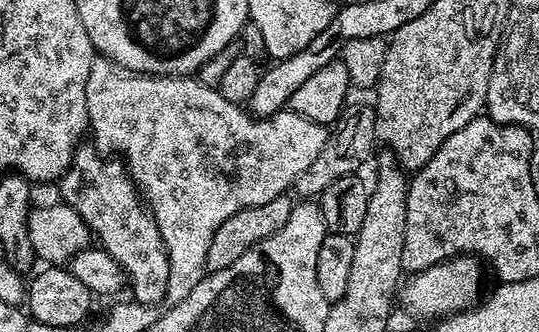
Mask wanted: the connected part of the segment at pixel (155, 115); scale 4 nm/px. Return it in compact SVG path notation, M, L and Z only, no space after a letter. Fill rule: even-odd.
M96 57L96 58L93 58L93 60L92 60L92 64L91 64L91 65L90 65L90 77L89 77L89 78L88 78L88 80L87 80L87 81L86 81L86 99L92 99L92 95L96 95L96 103L92 103L92 107L96 107L96 111L92 111L92 118L91 118L91 119L96 119L96 128L94 128L94 129L93 129L93 130L91 130L91 131L100 131L100 139L104 139L104 143L108 143L108 147L128 147L128 151L140 151L140 147L156 147L156 151L160 151L160 163L158 163L158 161L156 161L156 151L152 151L152 153L150 153L150 155L152 155L152 157L150 157L150 161L140 161L140 163L138 163L138 161L136 161L136 163L134 163L134 161L132 161L132 159L124 159L124 164L125 164L125 166L126 166L126 167L127 167L127 169L128 169L128 174L129 174L129 175L130 175L130 177L131 177L131 179L132 179L132 181L133 181L133 183L134 183L134 184L135 184L135 186L136 186L136 188L137 188L137 191L138 191L138 192L139 192L139 193L140 193L140 194L141 194L141 198L142 198L142 199L143 199L143 200L144 200L144 202L145 202L145 203L147 203L147 205L148 205L148 209L149 209L149 211L150 211L150 212L151 212L151 214L152 214L152 216L153 216L153 217L154 217L154 219L155 219L155 224L156 224L156 225L158 225L158 229L159 229L159 233L161 233L161 234L162 234L162 239L163 239L163 243L164 243L164 248L165 248L165 249L166 249L166 251L167 251L167 259L168 259L168 260L169 260L169 261L170 261L170 274L169 274L169 284L170 284L170 285L178 285L178 283L184 283L184 284L183 284L183 285L191 285L191 284L193 284L193 283L197 283L197 282L198 282L198 281L200 281L200 280L201 280L201 279L203 279L203 278L204 278L204 276L205 276L205 274L206 274L206 272L207 272L207 265L206 265L206 263L207 263L207 255L208 255L208 249L209 249L209 247L210 247L210 244L211 244L211 239L208 239L208 207L204 207L204 181L208 181L208 179L210 179L210 187L214 187L214 185L216 185L216 187L220 187L220 189L222 189L222 191L220 191L220 193L226 193L226 213L238 213L238 212L239 212L239 211L240 211L240 210L242 210L242 208L244 208L244 207L245 207L245 205L246 205L246 203L247 203L247 206L249 206L249 207L253 207L253 206L254 206L254 205L266 205L266 201L274 201L274 197L278 197L278 196L279 196L279 195L282 195L282 194L285 194L285 192L287 192L287 191L288 191L288 190L289 190L289 188L291 188L291 187L292 187L292 186L293 186L293 184L295 184L295 181L296 181L296 179L297 179L297 178L298 178L298 177L299 177L299 175L301 175L301 174L302 174L302 173L306 173L306 169L310 169L310 165L314 165L314 160L315 160L315 159L316 159L316 158L318 158L318 153L322 153L322 149L323 149L323 148L324 148L324 146L325 146L325 145L326 145L326 141L327 141L327 140L328 140L328 138L329 138L329 137L330 137L330 131L329 131L329 128L328 128L328 127L327 127L327 126L325 126L325 124L323 124L323 123L315 123L315 122L314 122L314 121L310 121L310 120L309 120L309 119L307 119L307 118L306 118L306 117L302 117L302 116L301 116L301 115L299 115L299 114L298 114L298 113L294 113L294 112L293 112L293 111L292 111L292 110L290 110L290 109L285 109L285 110L283 110L283 111L279 111L279 112L278 112L278 113L274 113L274 114L273 114L273 115L266 115L266 116L263 116L263 117L253 117L253 116L252 116L252 115L251 115L251 114L249 114L249 112L248 112L248 111L247 111L247 110L245 110L245 108L244 108L244 107L243 107L243 106L241 106L241 104L238 104L238 103L231 103L231 102L230 102L230 101L226 101L226 97L222 97L222 93L221 93L221 92L220 92L220 91L219 91L219 89L217 89L217 88L215 88L215 87L207 87L207 86L206 86L206 85L202 85L202 84L201 84L201 83L200 83L200 81L199 81L199 78L196 78L196 77L177 77L177 76L175 76L175 75L154 75L154 76L151 76L151 75L138 75L138 74L136 74L136 72L134 72L134 71L125 71L125 69L124 69L124 67L123 67L123 66L122 66L122 65L118 65L118 64L117 64L117 63L116 63L116 62L114 62L114 60L113 60L113 59L106 59L106 58L103 58L103 57ZM172 147L204 147L204 177L208 177L208 179L204 179L204 177L202 177L202 175L200 175L200 177L198 177L198 175L196 175L196 177L194 177L194 175L184 175L184 173L188 173L188 169L180 169L180 171L178 171L178 163L176 163L176 151L172 151Z

